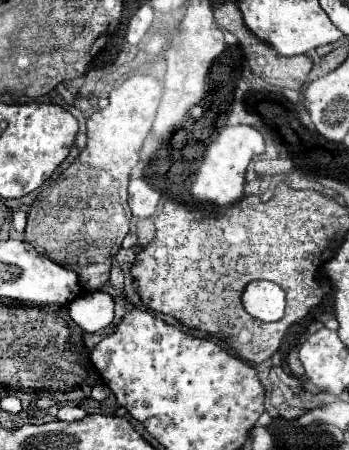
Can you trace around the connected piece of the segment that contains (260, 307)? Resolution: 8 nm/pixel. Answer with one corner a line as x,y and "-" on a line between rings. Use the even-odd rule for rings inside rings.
250,282
244,290
242,302
246,312
258,320
278,320
284,314
284,292
274,282

